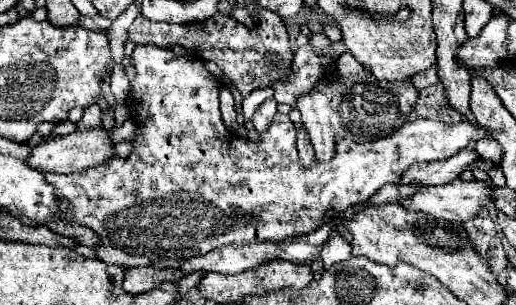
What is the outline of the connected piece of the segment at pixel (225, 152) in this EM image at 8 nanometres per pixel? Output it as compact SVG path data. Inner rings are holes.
M135 46L133 54L131 54L131 64L135 68L135 78L131 80L131 90L127 94L127 108L131 114L131 120L137 126L137 138L133 142L133 150L127 158L111 158L111 162L103 162L103 166L93 166L87 168L83 172L75 172L75 174L45 174L47 182L51 182L51 186L55 186L55 194L59 194L59 198L63 198L63 202L71 202L71 214L67 214L65 222L75 222L81 226L91 228L97 236L97 258L107 262L107 264L117 264L121 268L133 268L133 266L147 266L153 264L155 260L187 260L195 254L207 254L215 248L223 248L223 246L241 246L243 242L281 242L283 238L291 238L291 234L309 234L311 230L317 230L327 216L335 210L335 212L345 212L351 206L363 204L367 202L381 186L385 184L393 184L399 182L401 174L415 162L429 162L429 160L443 160L449 158L453 154L457 154L459 150L467 148L469 144L475 144L479 138L489 138L491 132L483 130L481 126L475 126L467 120L461 120L457 124L443 124L437 120L413 120L413 122L405 122L395 134L381 138L381 140L373 140L373 142L353 142L347 138L339 138L339 142L335 144L335 158L331 158L331 162L313 162L309 166L303 166L303 162L299 160L297 154L297 146L295 146L295 126L289 120L287 114L275 114L269 128L265 132L259 134L257 142L251 142L246 136L239 137L234 133L234 141L232 133L225 128L223 120L221 120L221 110L219 110L219 84L217 78L213 74L209 74L205 70L205 66L195 60L195 58L185 58L185 56L177 56L171 50L163 50L159 46ZM215 206L219 212L209 212L207 208Z

